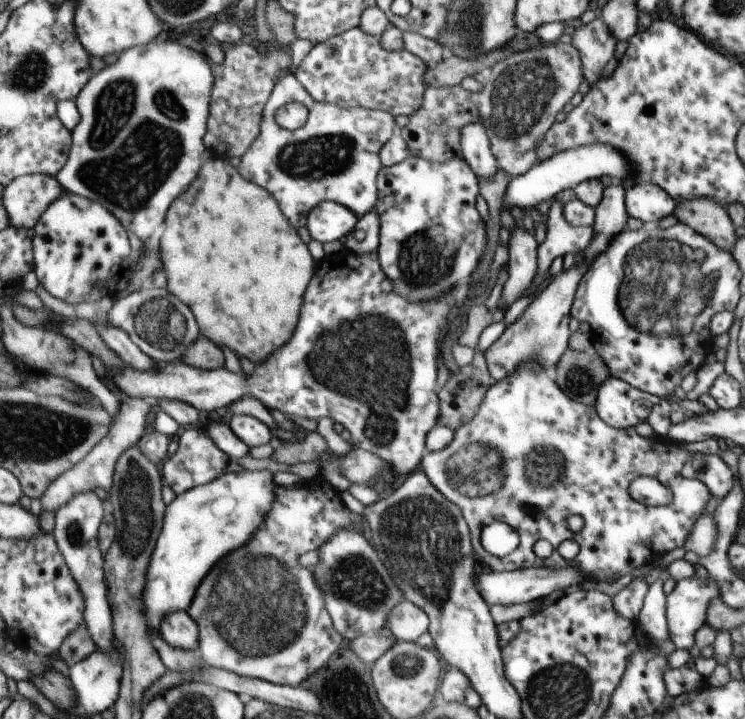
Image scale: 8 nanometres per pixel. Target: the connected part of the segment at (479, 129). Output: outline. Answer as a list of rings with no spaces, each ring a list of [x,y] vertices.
[[[470,122],[461,128],[460,151],[465,162],[481,178],[489,178],[498,166],[490,151],[489,139],[483,125]]]

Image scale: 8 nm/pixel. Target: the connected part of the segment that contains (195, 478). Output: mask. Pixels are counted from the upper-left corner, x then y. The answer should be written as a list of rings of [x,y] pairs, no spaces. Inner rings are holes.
[[[187,427],[177,436],[179,447],[177,452],[162,464],[164,484],[169,486],[179,496],[190,488],[204,485],[225,472],[229,462],[228,456],[221,452],[206,435],[205,430]]]

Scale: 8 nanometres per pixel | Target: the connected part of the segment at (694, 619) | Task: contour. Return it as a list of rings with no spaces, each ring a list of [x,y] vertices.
[[[691,577],[675,582],[675,587],[666,596],[665,614],[670,640],[676,649],[688,650],[693,644],[694,632],[705,623],[704,614],[707,603],[715,597],[719,597],[719,590],[716,582],[711,581],[711,579],[701,581],[696,577]]]

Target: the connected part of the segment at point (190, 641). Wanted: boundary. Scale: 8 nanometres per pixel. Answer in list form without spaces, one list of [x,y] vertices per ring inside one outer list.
[[[185,612],[169,614],[169,618],[165,617],[161,623],[160,632],[171,646],[185,649],[189,655],[192,652],[193,646],[199,641],[197,626]]]

